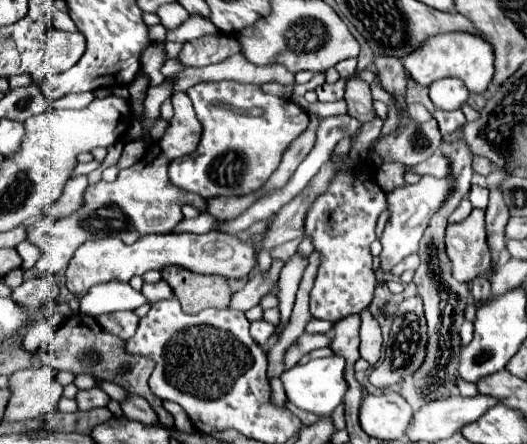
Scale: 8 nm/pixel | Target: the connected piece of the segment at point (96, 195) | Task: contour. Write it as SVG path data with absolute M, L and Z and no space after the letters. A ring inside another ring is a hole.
M175 93L171 97L175 115L165 131L165 135L149 147L149 151L131 167L121 169L117 179L107 183L99 181L89 185L83 195L83 205L63 219L41 217L33 225L27 225L27 241L37 245L41 255L35 267L41 273L59 273L71 261L77 247L89 239L107 239L123 235L151 235L151 233L171 233L171 229L183 219L181 207L193 205L199 212L205 212L207 203L195 193L183 191L169 181L167 167L175 157L193 153L201 139L201 121L195 115L193 103L187 93Z

